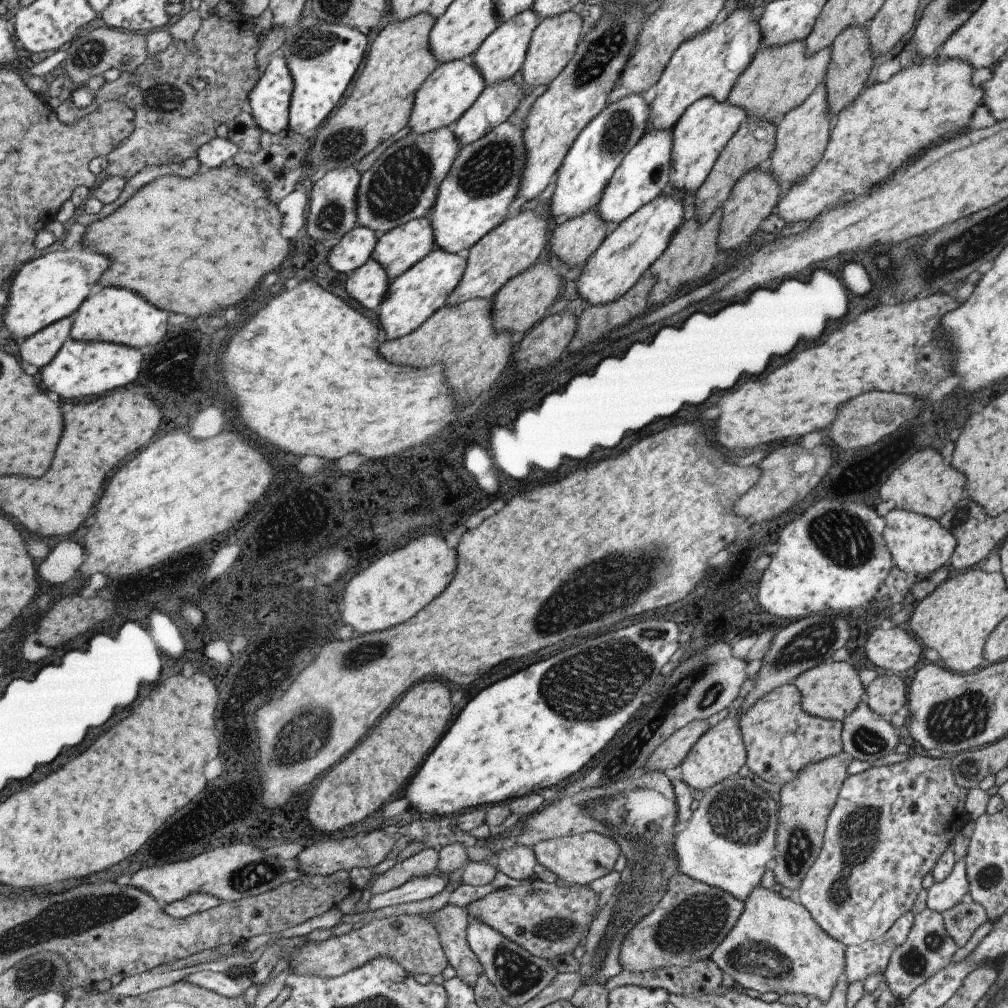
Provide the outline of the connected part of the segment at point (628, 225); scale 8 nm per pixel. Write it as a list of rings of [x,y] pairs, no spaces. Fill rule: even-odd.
[[[657,195],[612,227],[603,242],[582,264],[581,273],[575,281],[575,292],[581,300],[587,302],[588,306],[606,305],[623,296],[647,272],[653,261],[669,244],[669,239],[678,229],[682,216],[680,200]]]

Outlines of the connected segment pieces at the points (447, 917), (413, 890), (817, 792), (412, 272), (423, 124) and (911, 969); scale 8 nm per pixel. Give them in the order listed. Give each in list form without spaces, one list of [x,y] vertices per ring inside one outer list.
[[[453,904],[445,905],[433,914],[421,913],[421,916],[427,918],[427,922],[439,932],[441,950],[448,964],[454,969],[455,978],[473,988],[483,968],[467,946],[466,927],[470,920],[467,908],[457,908]]]
[[[431,870],[427,876],[409,878],[401,887],[371,896],[368,910],[378,910],[383,907],[398,905],[407,902],[415,902],[431,898],[445,890],[447,878],[439,872]]]
[[[836,755],[816,763],[807,763],[793,780],[780,786],[774,846],[775,868],[772,874],[774,883],[792,890],[795,895],[801,880],[819,854],[827,816],[835,805],[841,783],[849,776],[848,764]]]
[[[434,246],[419,262],[389,282],[385,296],[376,307],[379,343],[405,336],[443,307],[459,282],[465,263],[464,253],[451,254]]]
[[[470,58],[440,64],[423,80],[415,93],[406,125],[416,135],[450,127],[475,102],[483,89],[482,76]]]
[[[926,907],[914,917],[903,944],[900,944],[890,954],[888,965],[882,974],[882,980],[885,980],[890,994],[896,999],[907,998],[915,990],[915,987],[923,984],[939,969],[949,965],[951,956],[955,954],[957,948],[958,946],[945,930],[941,914]]]

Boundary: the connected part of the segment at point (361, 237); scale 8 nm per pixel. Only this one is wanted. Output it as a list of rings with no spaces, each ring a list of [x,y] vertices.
[[[354,227],[330,248],[327,264],[341,274],[349,275],[370,260],[378,235],[371,228]]]

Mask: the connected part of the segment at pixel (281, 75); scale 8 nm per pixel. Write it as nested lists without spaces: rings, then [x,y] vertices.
[[[275,57],[267,64],[247,98],[246,110],[261,133],[277,134],[288,127],[291,92],[293,78],[286,57]]]

